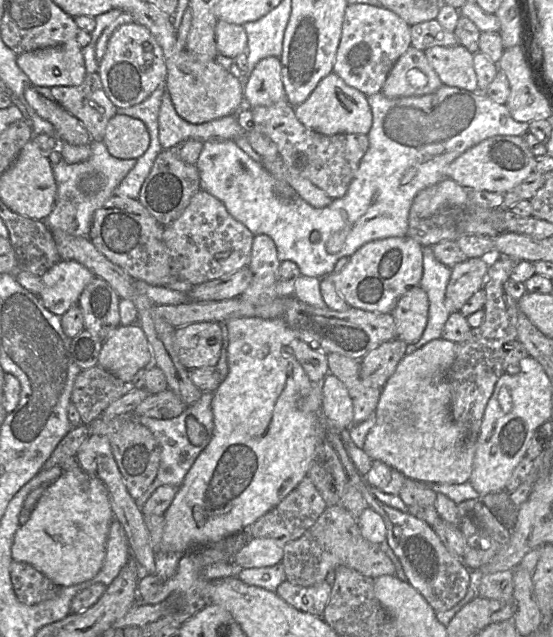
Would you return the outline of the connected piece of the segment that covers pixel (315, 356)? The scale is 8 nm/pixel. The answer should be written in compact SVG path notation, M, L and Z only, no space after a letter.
M295 339L291 343L291 349L311 382L324 380L329 373L328 358L325 353L300 339Z

